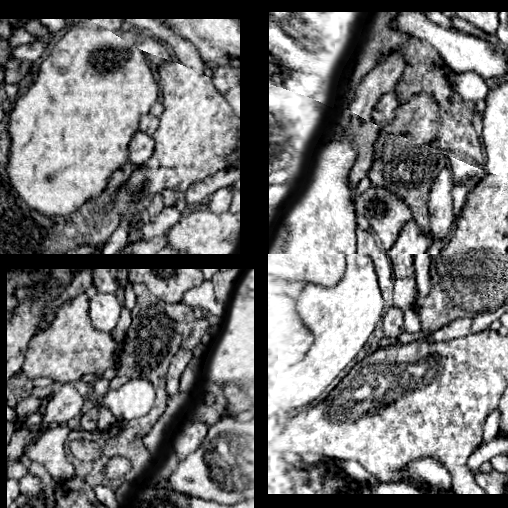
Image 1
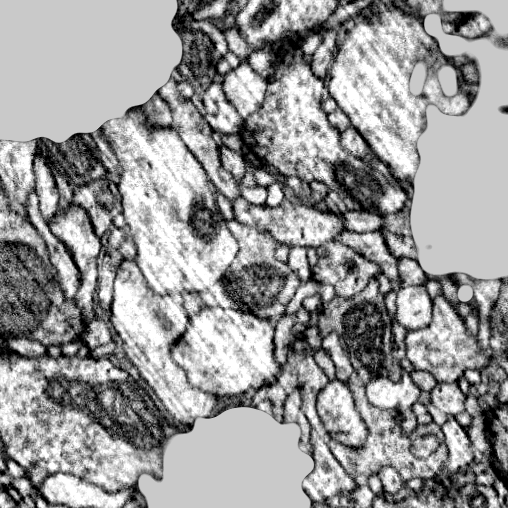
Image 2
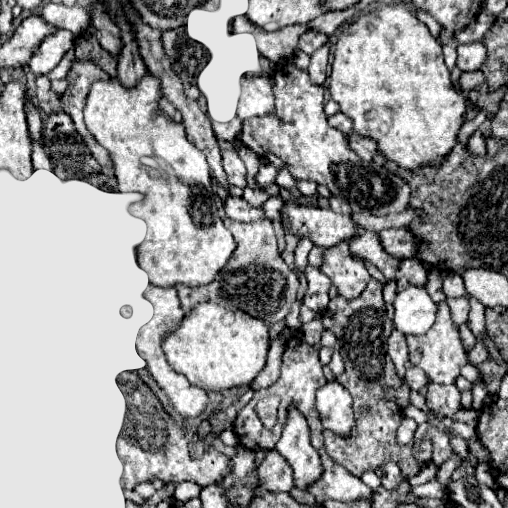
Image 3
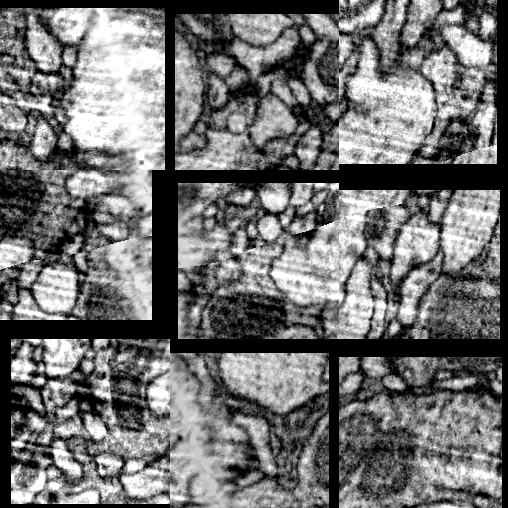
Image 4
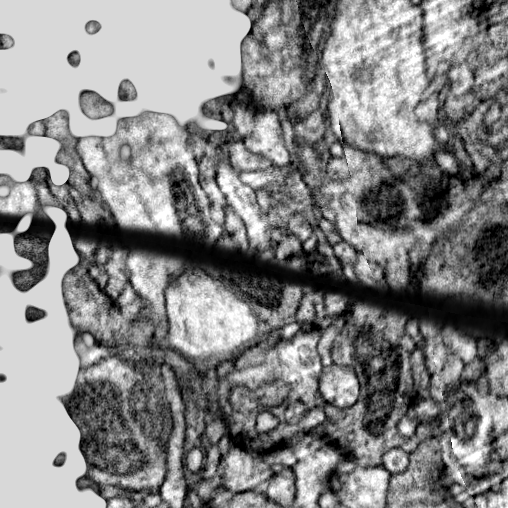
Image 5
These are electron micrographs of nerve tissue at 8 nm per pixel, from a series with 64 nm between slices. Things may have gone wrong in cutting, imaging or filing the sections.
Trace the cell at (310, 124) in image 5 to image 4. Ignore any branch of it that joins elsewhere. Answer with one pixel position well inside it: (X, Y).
(217, 94)

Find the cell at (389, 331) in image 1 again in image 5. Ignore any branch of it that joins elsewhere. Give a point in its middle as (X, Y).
(132, 304)

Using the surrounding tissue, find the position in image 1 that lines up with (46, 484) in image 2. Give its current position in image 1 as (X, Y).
(444, 466)

